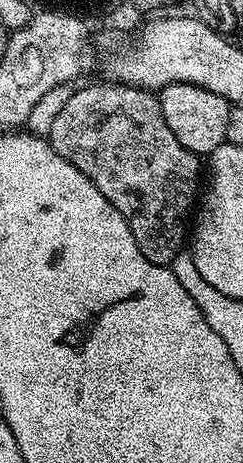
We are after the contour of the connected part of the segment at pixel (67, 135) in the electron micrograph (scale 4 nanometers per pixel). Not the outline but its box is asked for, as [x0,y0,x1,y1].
[50,82,201,265]

